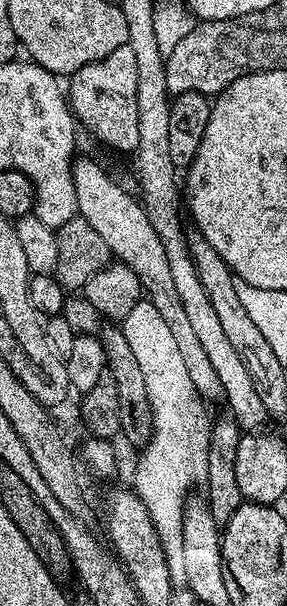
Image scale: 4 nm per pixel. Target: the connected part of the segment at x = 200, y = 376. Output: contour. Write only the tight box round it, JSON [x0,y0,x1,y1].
[72,157,224,404]

